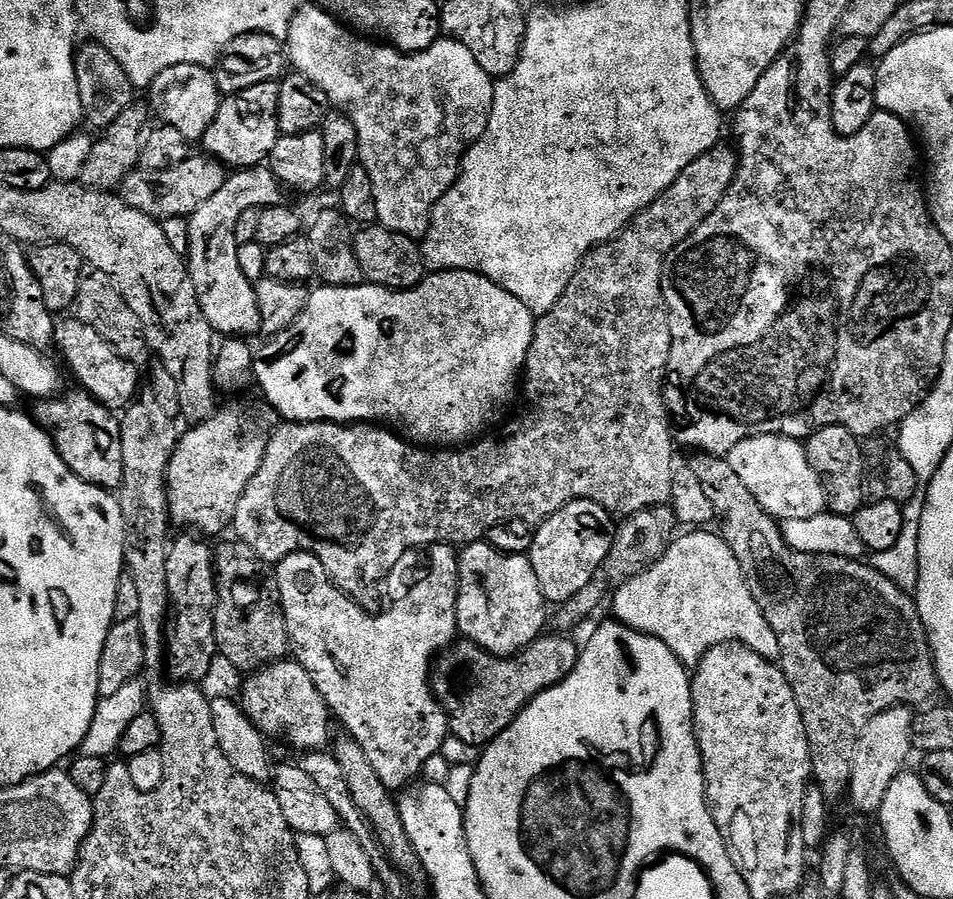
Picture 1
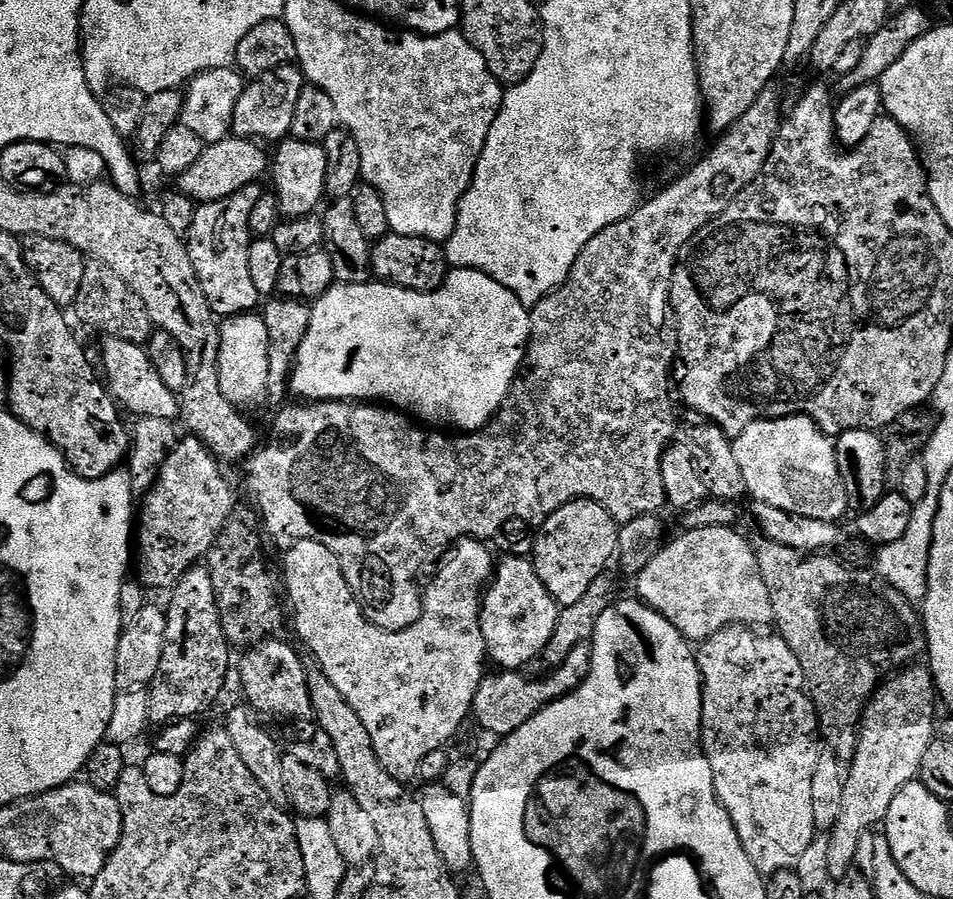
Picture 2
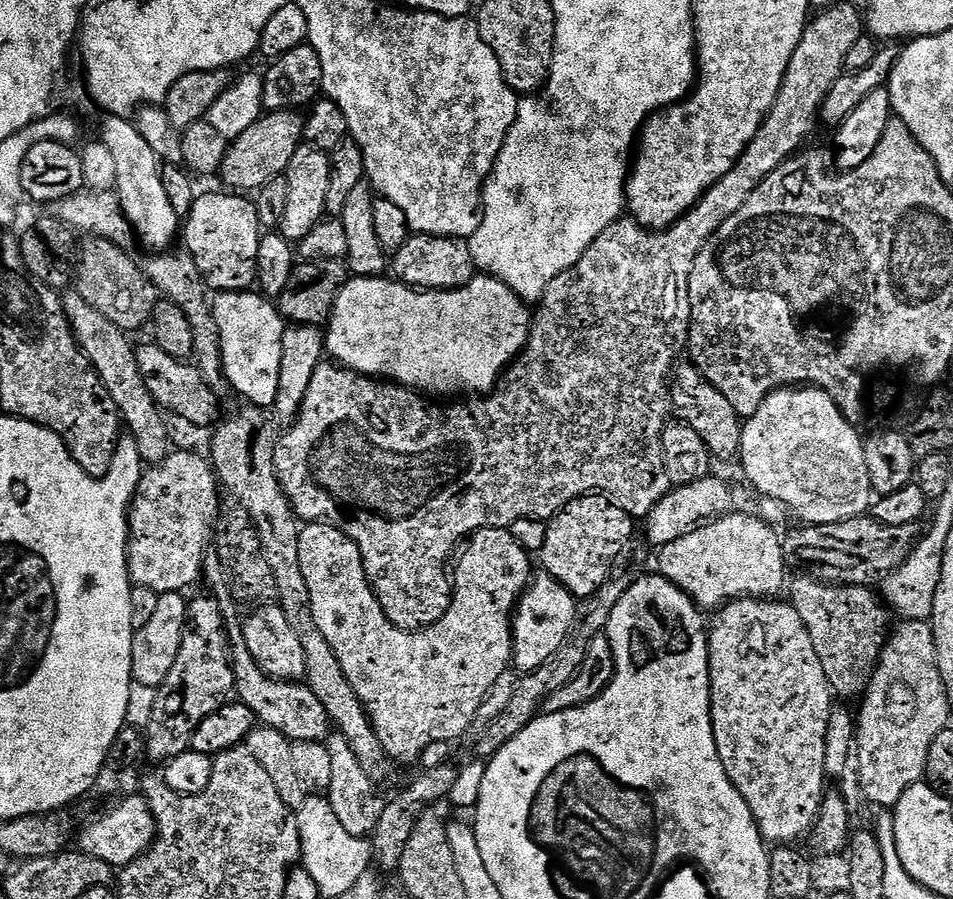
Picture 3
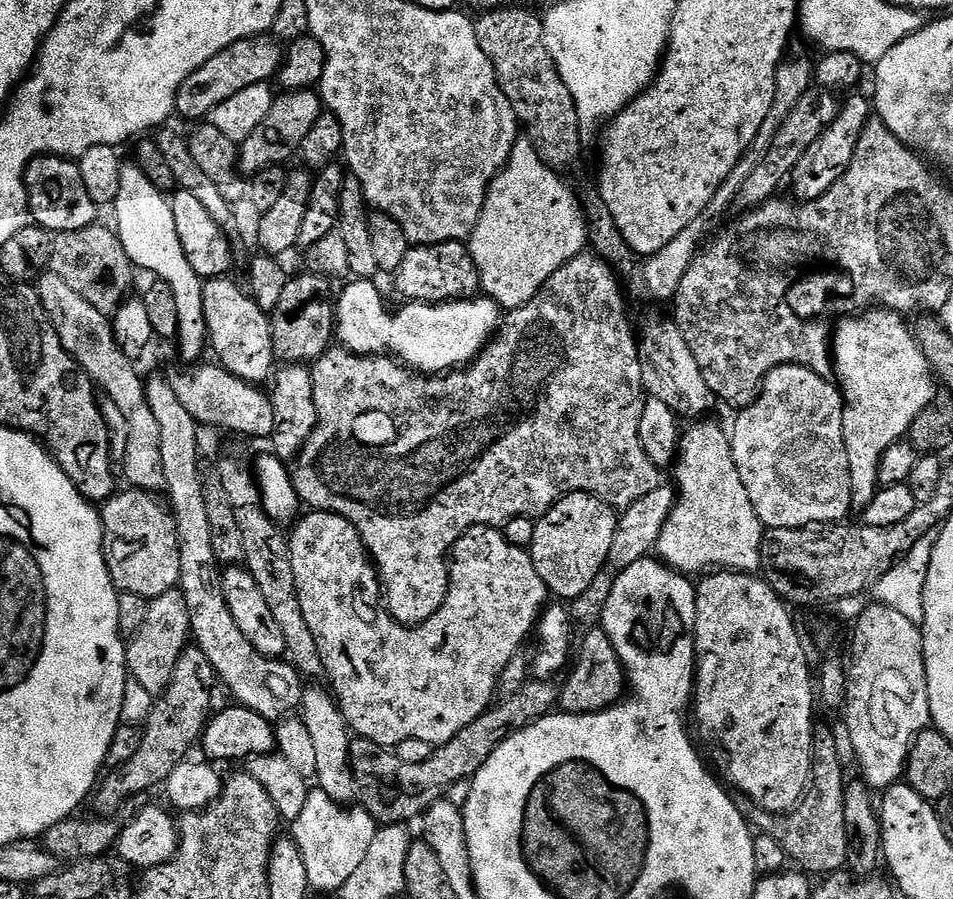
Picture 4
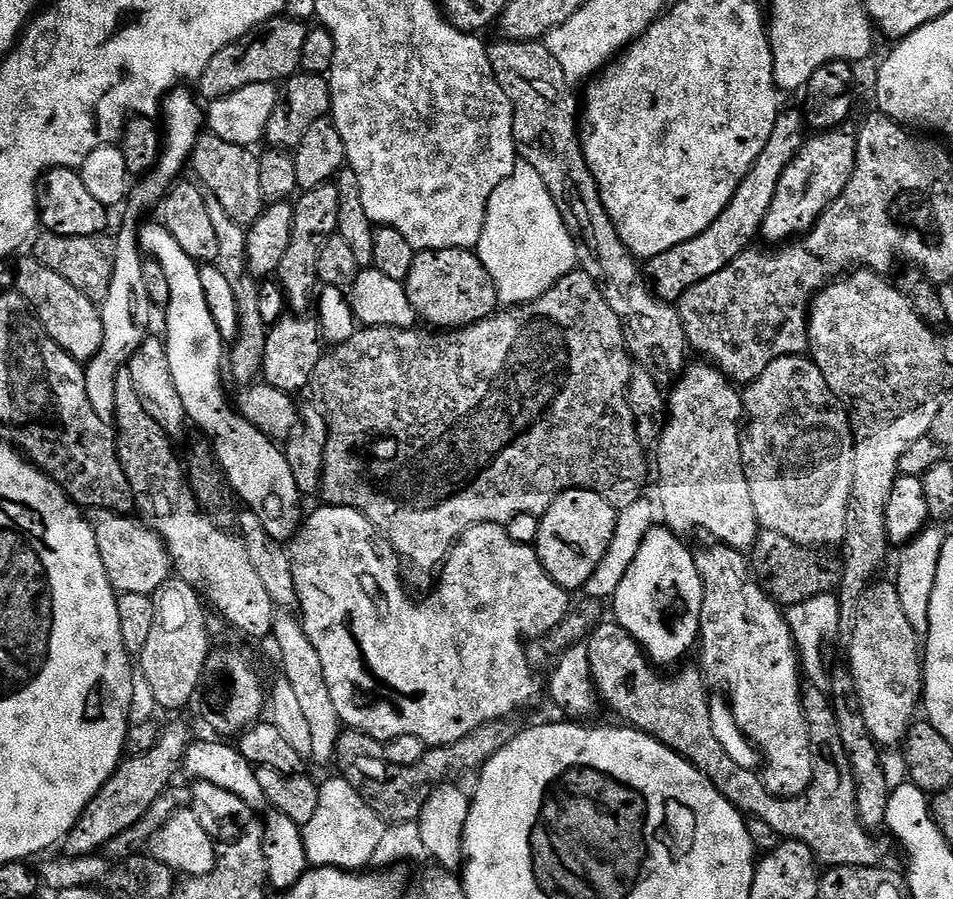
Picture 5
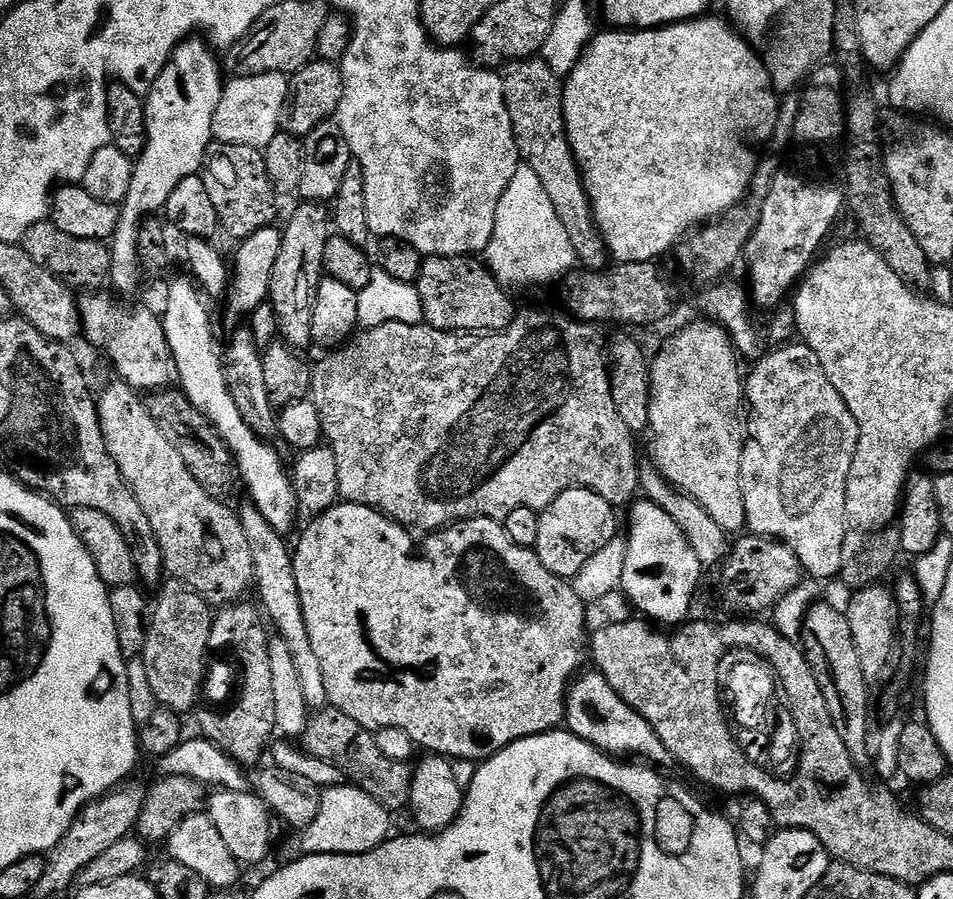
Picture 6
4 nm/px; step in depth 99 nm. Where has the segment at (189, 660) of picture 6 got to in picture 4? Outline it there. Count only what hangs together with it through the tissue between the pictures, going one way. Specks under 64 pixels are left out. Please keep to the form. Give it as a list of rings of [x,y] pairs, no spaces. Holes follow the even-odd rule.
[[[180,590],[167,592],[151,601],[146,622],[126,644],[129,677],[137,679],[153,698],[161,697],[171,685],[175,667],[184,649],[189,647],[191,635],[190,614],[187,612],[186,598]]]

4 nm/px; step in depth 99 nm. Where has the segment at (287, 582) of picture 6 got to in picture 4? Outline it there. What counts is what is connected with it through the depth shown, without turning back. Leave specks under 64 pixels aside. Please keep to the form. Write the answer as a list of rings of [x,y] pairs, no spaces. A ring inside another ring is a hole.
[[[327,687],[308,688],[300,696],[298,719],[306,726],[317,753],[316,782],[319,789],[345,806],[355,803],[360,796],[359,784],[351,765],[352,740],[348,720],[340,711],[339,703]]]

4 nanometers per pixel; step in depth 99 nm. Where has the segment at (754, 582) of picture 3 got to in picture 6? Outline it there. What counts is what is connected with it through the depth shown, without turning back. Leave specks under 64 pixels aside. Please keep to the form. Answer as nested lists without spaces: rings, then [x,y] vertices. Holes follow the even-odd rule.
[[[707,318],[686,325],[650,360],[652,397],[648,428],[652,432],[655,465],[661,475],[694,497],[702,510],[729,534],[743,533],[746,528],[740,481],[746,443],[740,404],[742,408],[746,400],[746,380],[742,372],[740,376],[739,362],[728,331]]]

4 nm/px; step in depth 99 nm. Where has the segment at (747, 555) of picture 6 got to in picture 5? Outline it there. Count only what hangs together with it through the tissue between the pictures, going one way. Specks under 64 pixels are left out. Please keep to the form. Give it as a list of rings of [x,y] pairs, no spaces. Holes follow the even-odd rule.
[[[761,531],[756,537],[756,545],[750,550],[750,563],[752,574],[760,582],[760,587],[781,606],[791,606],[806,602],[807,599],[816,595],[826,595],[835,593],[842,579],[842,564],[839,559],[831,556],[831,551],[821,550],[816,546],[806,544],[796,544],[790,538],[786,538],[777,532]]]

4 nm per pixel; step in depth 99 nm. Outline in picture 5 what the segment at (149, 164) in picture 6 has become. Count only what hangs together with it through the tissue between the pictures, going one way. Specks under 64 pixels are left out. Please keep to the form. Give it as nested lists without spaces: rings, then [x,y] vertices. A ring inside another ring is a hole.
[[[184,86],[177,87],[164,98],[160,160],[156,167],[133,187],[130,193],[132,209],[125,214],[124,225],[121,226],[120,233],[115,233],[114,272],[106,298],[99,305],[102,334],[104,335],[102,346],[98,350],[98,354],[87,361],[84,369],[82,382],[86,386],[86,398],[90,398],[90,407],[94,409],[94,414],[98,414],[98,418],[102,418],[102,422],[106,422],[110,426],[116,423],[118,374],[127,369],[134,354],[142,346],[142,342],[149,339],[151,332],[148,331],[152,328],[154,305],[149,291],[146,290],[145,278],[142,275],[146,256],[138,239],[138,225],[141,223],[140,212],[146,211],[147,208],[155,209],[167,196],[168,189],[179,177],[176,175],[184,167],[186,169],[189,167],[192,152],[206,128],[206,112],[202,106],[200,109],[201,101],[195,95],[192,97],[186,89],[187,87]]]

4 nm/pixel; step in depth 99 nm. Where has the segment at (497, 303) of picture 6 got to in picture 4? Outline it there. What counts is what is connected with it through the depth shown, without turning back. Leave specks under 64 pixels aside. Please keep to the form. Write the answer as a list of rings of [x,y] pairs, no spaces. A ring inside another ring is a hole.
[[[461,241],[413,245],[394,276],[396,288],[411,303],[442,304],[472,298],[481,291],[480,271],[474,266],[471,251]]]

